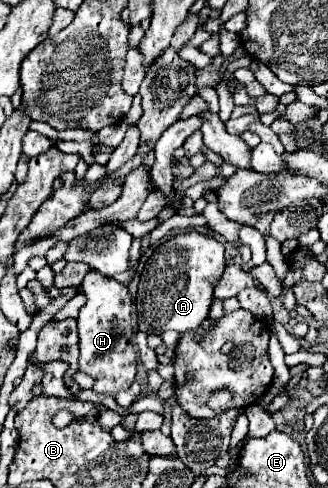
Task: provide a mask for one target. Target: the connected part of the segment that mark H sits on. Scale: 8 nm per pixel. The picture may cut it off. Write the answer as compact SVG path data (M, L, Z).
M90 270L80 284L82 293L88 298L86 306L78 316L80 334L80 372L90 374L96 384L94 390L100 394L118 394L130 388L136 377L136 351L132 344L132 300L126 286L116 280L108 280L96 270Z

